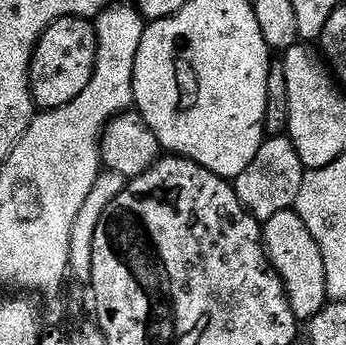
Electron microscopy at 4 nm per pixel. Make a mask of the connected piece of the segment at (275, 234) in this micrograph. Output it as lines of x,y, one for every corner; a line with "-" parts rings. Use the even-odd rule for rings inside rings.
294,209
277,211
277,215
273,215
273,219
262,222
261,228
263,230
263,249
267,252
267,260
271,262
275,274
283,281
287,292
287,302
296,322
310,322
311,318
316,317
329,301
325,283
325,259
321,259
321,247
317,247
317,239
313,239
313,235
309,235
309,227
305,227
301,215

